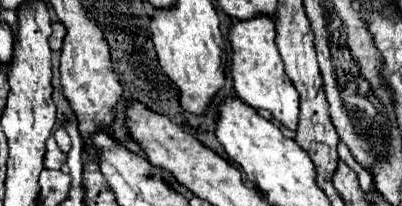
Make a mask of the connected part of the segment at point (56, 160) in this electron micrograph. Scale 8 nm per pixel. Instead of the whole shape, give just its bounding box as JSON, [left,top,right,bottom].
[45,138,67,170]

